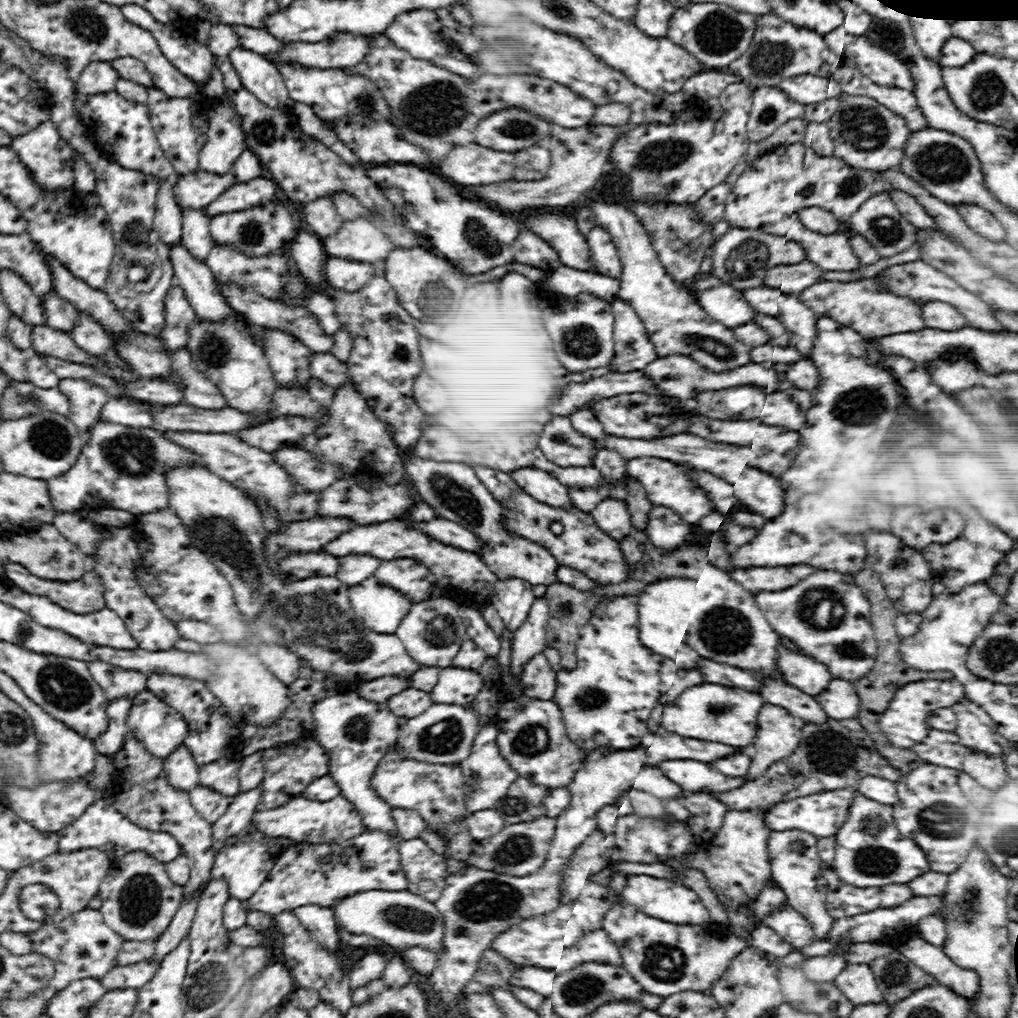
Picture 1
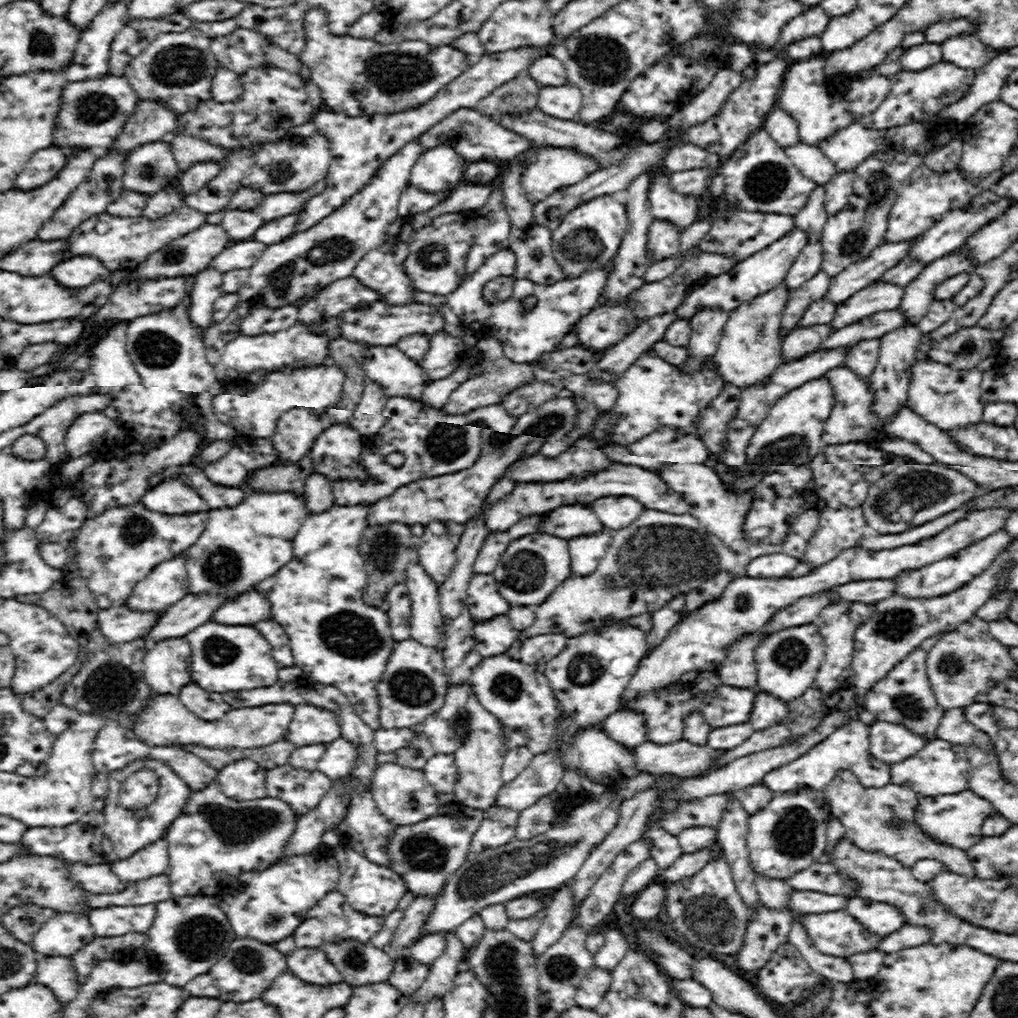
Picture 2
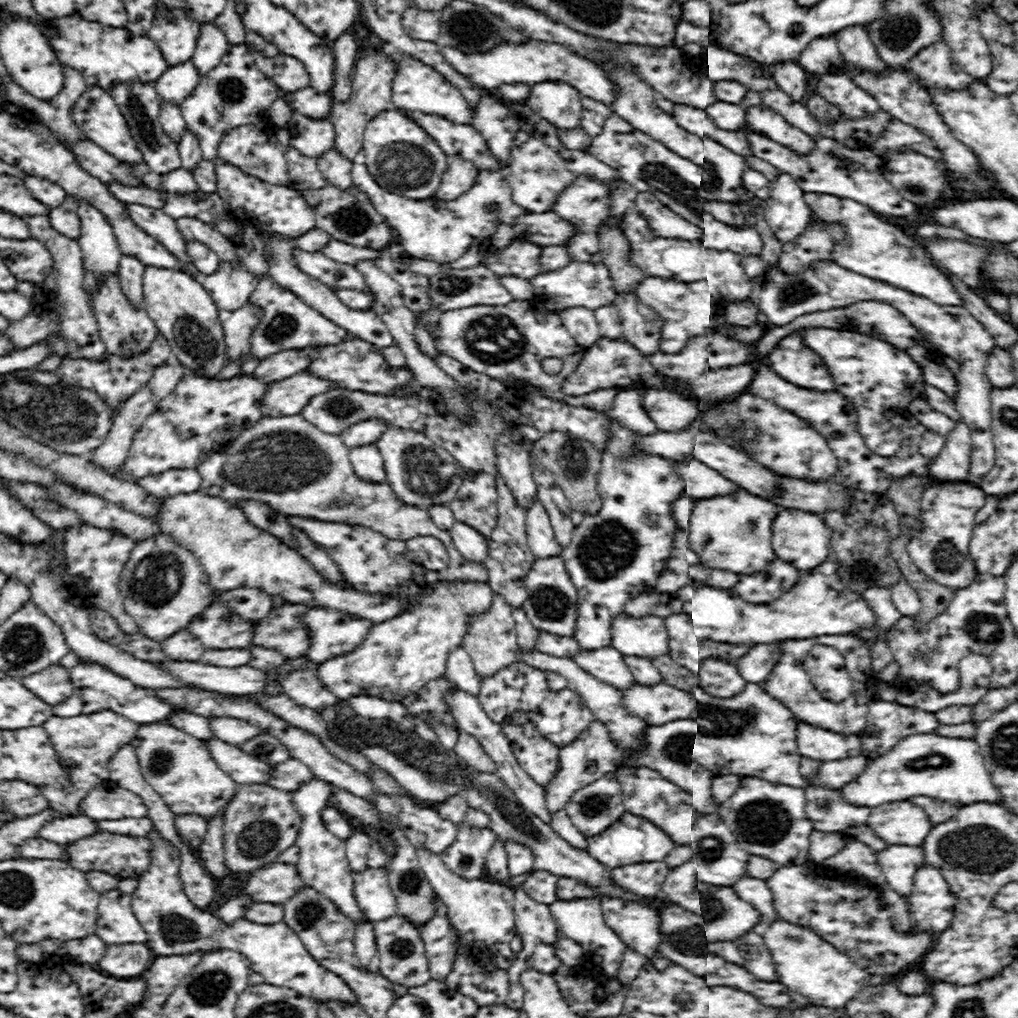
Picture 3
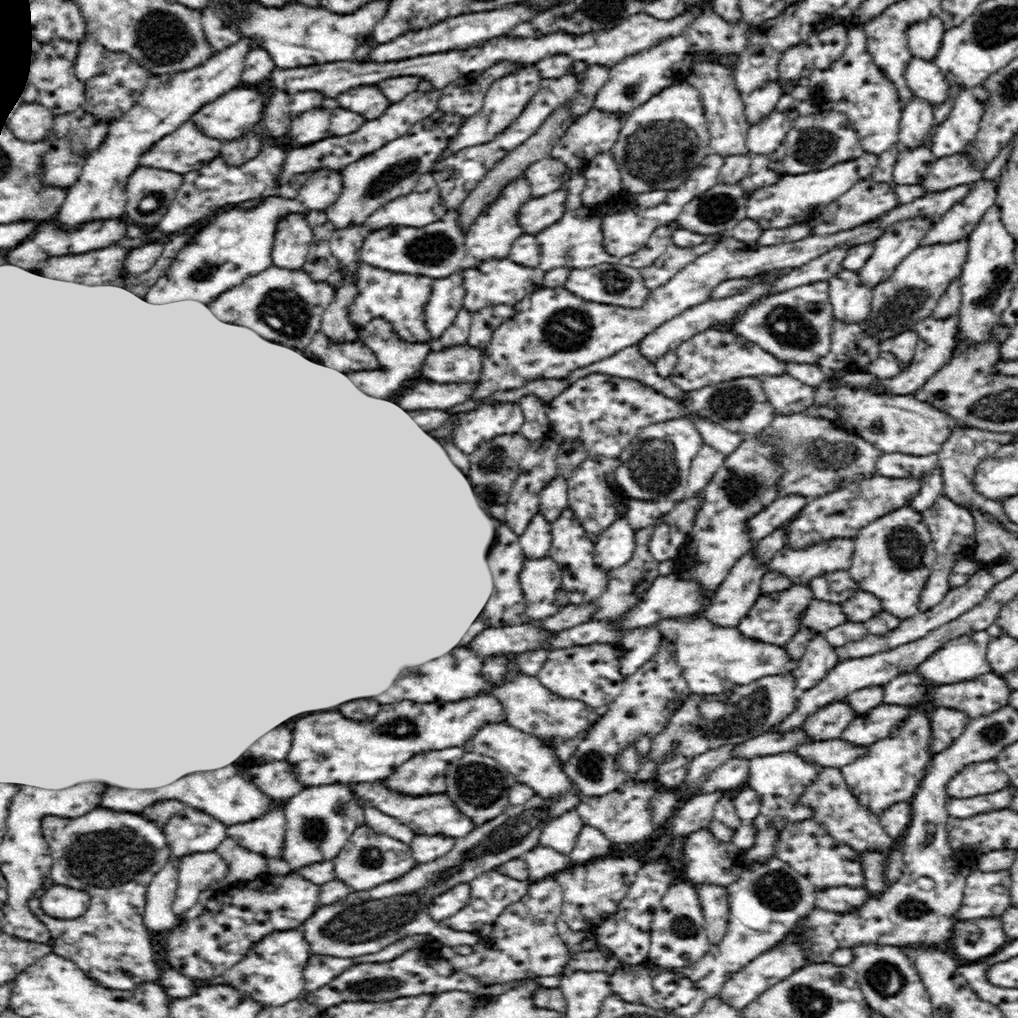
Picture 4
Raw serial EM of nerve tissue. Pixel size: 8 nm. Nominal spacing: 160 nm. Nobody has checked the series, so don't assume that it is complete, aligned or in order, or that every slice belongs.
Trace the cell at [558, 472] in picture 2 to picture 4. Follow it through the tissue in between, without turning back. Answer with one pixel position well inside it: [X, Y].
[714, 356]

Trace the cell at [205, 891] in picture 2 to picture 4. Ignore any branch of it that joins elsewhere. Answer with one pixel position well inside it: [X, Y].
[325, 749]

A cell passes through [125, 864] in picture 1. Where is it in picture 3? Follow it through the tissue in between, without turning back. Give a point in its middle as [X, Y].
[176, 763]

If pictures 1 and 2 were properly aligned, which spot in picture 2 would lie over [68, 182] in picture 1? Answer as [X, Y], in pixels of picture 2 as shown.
[961, 141]

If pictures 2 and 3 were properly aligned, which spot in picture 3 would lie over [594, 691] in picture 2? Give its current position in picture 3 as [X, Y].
[387, 594]

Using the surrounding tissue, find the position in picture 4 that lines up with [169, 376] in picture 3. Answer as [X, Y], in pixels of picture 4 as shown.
[900, 367]

